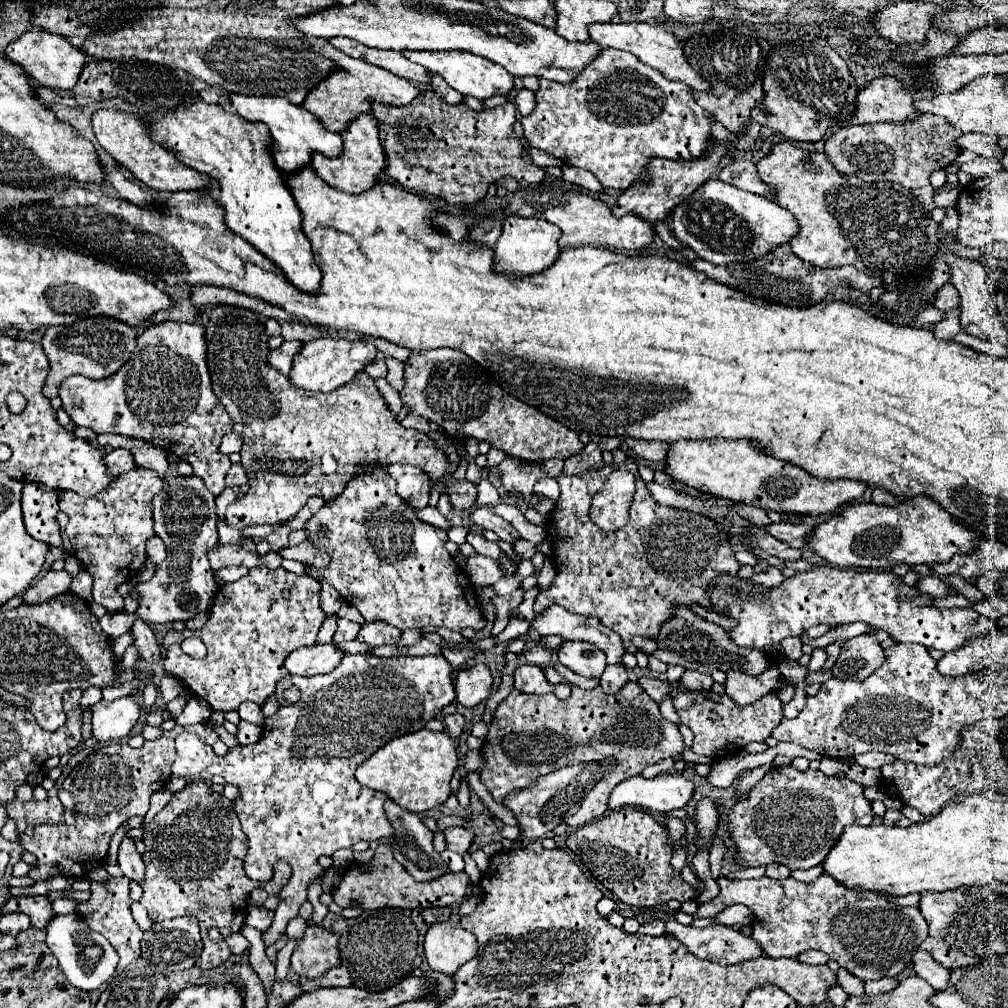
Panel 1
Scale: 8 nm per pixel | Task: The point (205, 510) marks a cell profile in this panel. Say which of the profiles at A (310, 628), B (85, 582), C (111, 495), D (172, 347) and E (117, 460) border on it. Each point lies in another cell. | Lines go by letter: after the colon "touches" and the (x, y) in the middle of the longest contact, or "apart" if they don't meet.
A: touches (213, 600)
B: apart
C: touches (155, 495)
D: touches (136, 439)
E: touches (130, 453)

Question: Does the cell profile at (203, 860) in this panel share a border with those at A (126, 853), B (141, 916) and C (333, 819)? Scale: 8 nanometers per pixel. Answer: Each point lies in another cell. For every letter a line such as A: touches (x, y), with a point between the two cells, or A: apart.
A: touches (143, 868)
B: touches (146, 910)
C: touches (247, 845)

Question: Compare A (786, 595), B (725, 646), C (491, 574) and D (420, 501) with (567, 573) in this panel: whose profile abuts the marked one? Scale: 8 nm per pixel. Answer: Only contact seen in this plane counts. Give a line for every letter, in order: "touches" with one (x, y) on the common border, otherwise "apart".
A: touches (714, 586)
B: touches (670, 618)
C: apart
D: apart

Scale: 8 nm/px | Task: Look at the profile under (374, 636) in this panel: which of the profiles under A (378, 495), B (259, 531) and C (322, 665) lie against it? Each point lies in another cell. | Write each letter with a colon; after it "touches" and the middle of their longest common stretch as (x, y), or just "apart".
A: touches (386, 623)
B: apart
C: apart

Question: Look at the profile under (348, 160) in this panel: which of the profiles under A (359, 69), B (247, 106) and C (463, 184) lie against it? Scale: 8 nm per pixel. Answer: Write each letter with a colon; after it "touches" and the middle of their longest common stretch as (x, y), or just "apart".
A: touches (354, 119)
B: touches (329, 157)
C: touches (381, 141)

